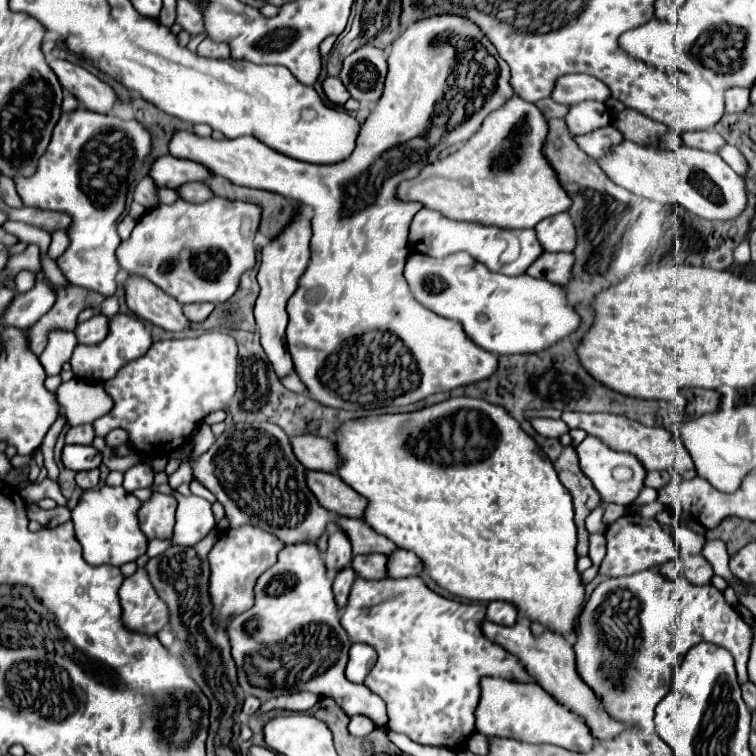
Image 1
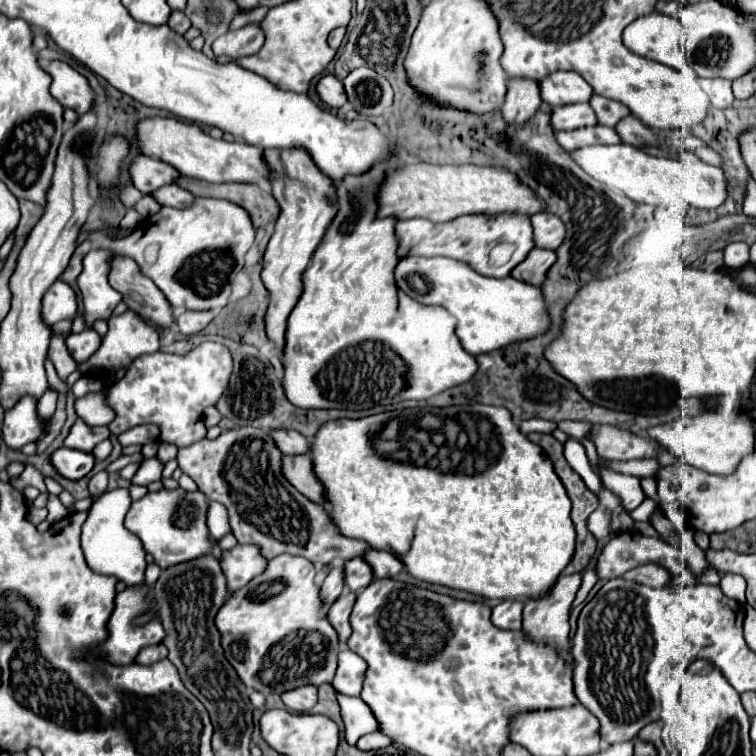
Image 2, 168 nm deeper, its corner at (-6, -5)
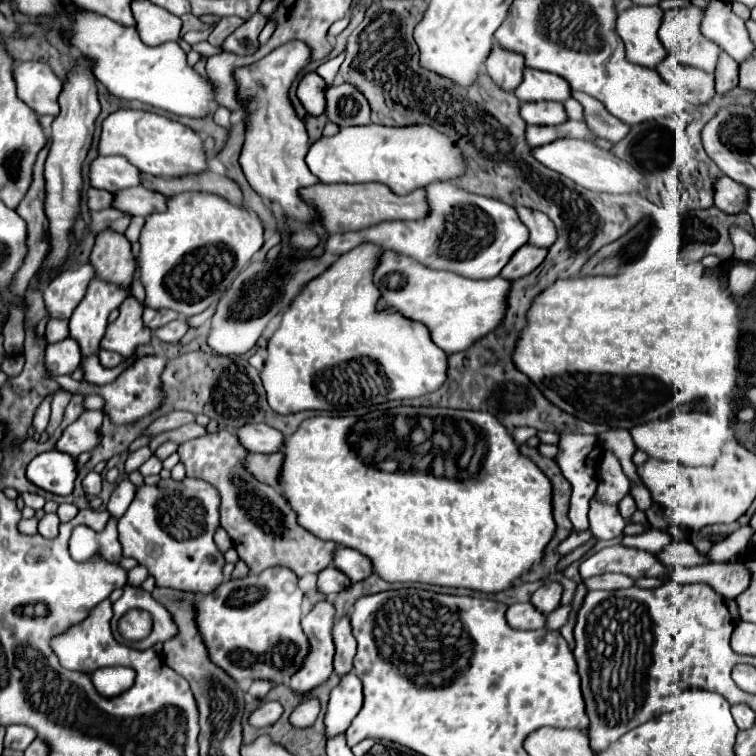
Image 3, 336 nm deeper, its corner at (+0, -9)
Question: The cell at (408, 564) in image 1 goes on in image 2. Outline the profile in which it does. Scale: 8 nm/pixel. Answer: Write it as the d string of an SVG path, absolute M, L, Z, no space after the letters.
M368 550L364 560L372 566L374 578L394 578L396 574L406 572L402 562L398 562L398 558L394 558L394 554L386 554L386 552L378 552L378 550Z

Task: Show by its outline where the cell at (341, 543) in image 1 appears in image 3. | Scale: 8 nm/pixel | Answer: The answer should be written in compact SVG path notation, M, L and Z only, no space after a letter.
M330 600L318 602L310 614L302 618L302 630L308 636L308 658L304 658L304 666L290 678L290 688L306 694L332 674L332 626L334 626L334 606Z

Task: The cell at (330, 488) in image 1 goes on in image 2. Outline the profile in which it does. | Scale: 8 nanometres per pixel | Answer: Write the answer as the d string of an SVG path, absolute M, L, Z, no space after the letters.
M310 454L300 456L284 456L282 458L282 472L290 480L298 492L302 492L306 498L326 506L326 490L322 486L322 480L312 470L312 458Z

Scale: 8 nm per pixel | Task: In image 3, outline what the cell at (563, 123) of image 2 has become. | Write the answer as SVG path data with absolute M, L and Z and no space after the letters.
M520 102L520 116L526 124L556 126L568 120L564 108L558 102Z

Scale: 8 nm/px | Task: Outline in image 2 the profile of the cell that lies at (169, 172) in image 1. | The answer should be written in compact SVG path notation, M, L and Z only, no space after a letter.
M148 156L134 158L130 166L130 176L132 176L132 184L142 194L152 194L158 188L172 184L174 178L180 178L178 170L172 170L170 164L162 160L152 160Z

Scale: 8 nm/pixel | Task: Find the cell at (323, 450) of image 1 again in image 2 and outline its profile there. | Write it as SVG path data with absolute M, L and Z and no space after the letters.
M274 430L272 434L282 454L308 454L310 452L312 442L294 430Z

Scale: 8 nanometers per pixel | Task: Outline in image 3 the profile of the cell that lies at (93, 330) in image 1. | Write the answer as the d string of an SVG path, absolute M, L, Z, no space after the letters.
M66 338L56 344L48 344L44 352L44 366L50 374L72 374L82 362L78 342Z

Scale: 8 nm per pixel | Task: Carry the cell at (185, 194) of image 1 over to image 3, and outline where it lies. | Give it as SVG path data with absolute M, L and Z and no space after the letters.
M134 186L128 190L120 190L114 194L112 208L130 216L148 216L154 212L162 212L166 206L166 196L156 194L144 186Z

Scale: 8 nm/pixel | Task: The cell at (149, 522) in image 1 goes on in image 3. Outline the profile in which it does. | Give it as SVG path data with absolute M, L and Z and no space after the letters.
M186 476L180 482L168 478L160 480L156 486L142 484L132 504L118 520L122 554L146 566L156 586L208 594L222 584L222 568L226 564L214 542L214 532L220 528L218 508L220 494L204 480Z

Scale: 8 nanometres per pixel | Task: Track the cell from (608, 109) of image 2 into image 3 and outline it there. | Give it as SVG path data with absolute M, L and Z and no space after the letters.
M566 98L566 100L562 102L562 106L564 106L564 110L566 110L566 114L568 114L570 120L584 120L582 106L580 106L580 102L576 102L574 98Z

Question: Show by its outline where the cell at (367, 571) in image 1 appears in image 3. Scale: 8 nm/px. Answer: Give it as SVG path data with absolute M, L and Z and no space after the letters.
M328 566L318 574L318 590L326 596L344 590L348 584L350 584L350 580L334 566Z

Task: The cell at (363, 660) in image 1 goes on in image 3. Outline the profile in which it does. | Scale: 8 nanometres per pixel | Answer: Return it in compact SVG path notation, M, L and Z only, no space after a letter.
M350 672L342 676L340 684L330 692L330 702L328 702L328 712L324 716L324 726L326 726L326 740L334 738L336 734L342 734L354 716L362 708L362 682L360 678Z

